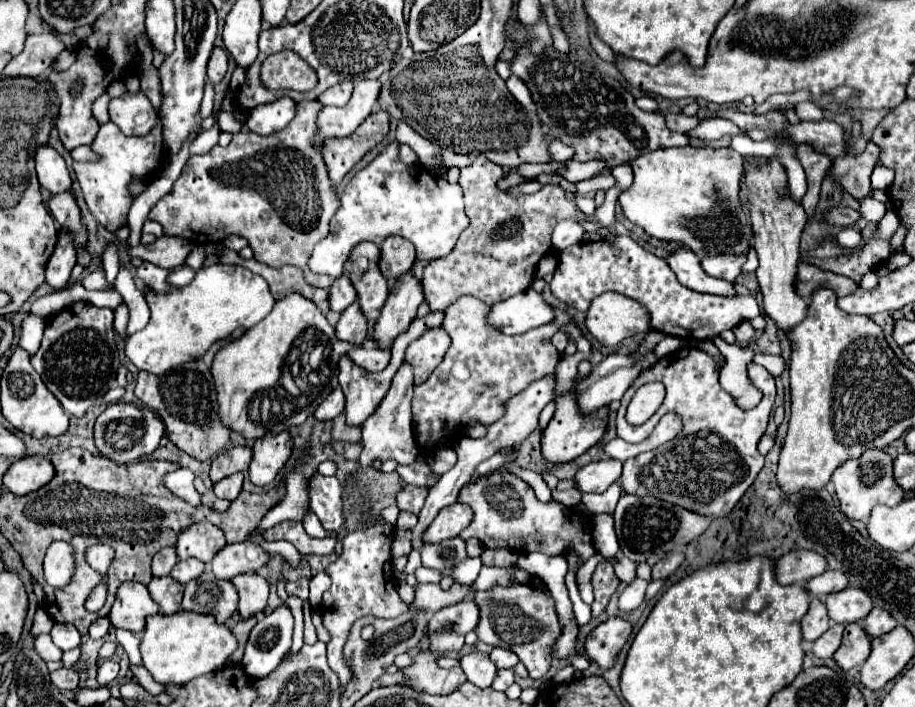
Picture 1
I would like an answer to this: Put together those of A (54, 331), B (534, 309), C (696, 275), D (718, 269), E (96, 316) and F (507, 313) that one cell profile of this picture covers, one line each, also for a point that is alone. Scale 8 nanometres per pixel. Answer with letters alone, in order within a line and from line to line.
A E
B F
C
D

